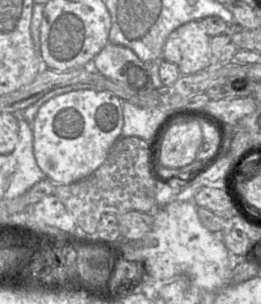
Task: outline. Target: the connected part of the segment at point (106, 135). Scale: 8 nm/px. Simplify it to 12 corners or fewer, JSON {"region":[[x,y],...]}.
{"region":[[71,91],[31,127],[45,178],[94,173],[122,137],[122,100]]}

